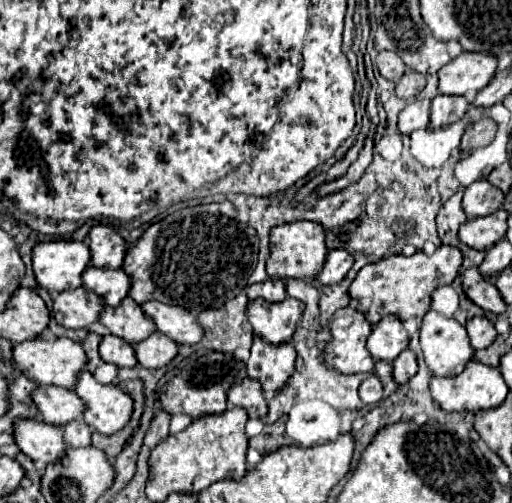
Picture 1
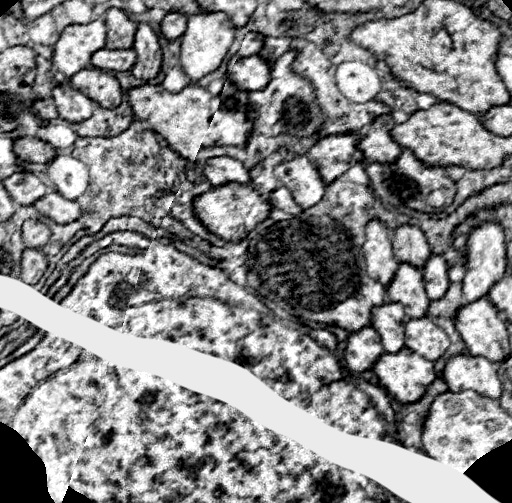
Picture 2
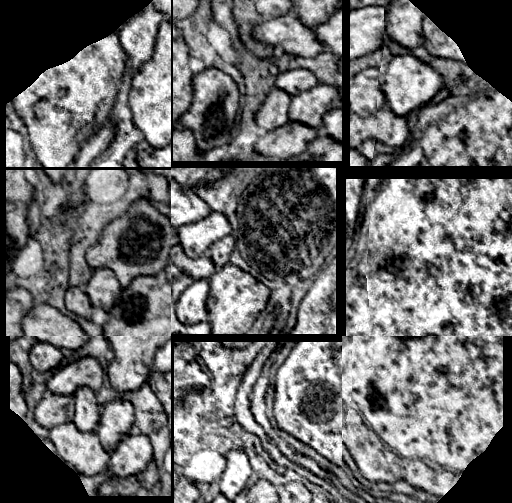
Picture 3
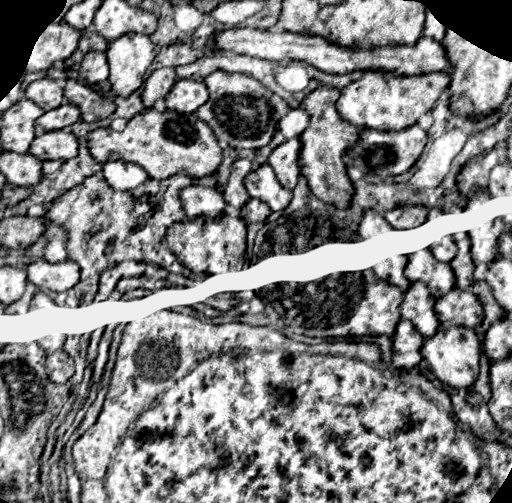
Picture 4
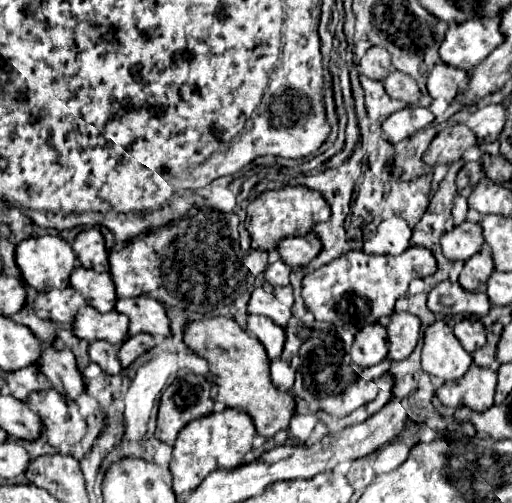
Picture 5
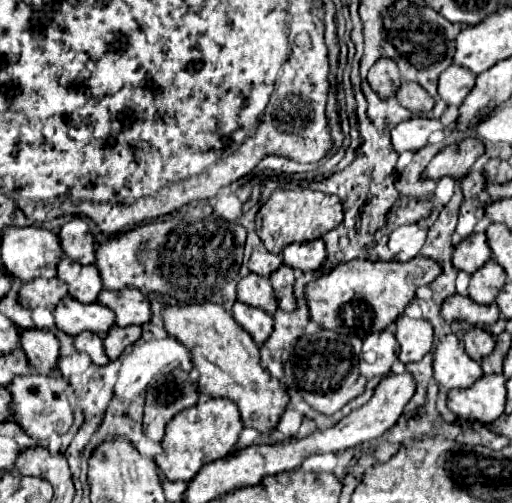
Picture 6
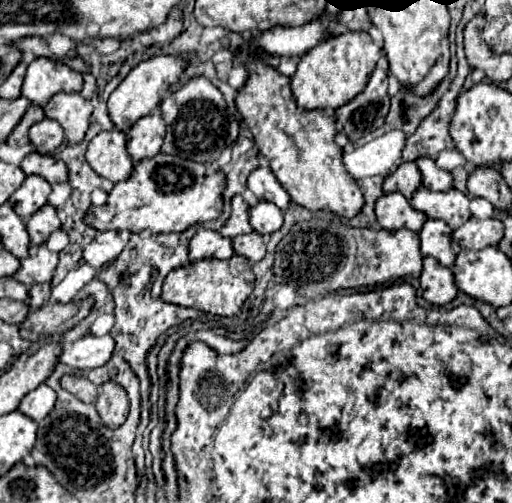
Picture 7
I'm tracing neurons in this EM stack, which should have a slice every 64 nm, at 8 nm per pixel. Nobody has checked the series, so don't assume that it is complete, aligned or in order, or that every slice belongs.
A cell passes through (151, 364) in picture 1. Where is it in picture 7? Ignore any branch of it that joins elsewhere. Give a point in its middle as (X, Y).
(406, 179)

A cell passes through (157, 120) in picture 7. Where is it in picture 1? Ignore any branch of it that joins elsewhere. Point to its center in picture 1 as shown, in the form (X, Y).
(387, 341)

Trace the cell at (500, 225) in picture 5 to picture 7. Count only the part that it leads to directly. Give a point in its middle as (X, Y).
(10, 227)

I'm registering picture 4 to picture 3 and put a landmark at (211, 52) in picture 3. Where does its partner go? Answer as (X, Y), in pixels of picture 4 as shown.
(435, 134)

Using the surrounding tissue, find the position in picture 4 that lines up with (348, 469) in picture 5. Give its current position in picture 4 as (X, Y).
(277, 24)

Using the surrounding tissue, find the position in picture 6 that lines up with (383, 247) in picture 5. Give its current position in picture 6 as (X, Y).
(393, 255)

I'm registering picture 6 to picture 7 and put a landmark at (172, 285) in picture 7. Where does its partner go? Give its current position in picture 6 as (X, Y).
(336, 210)

